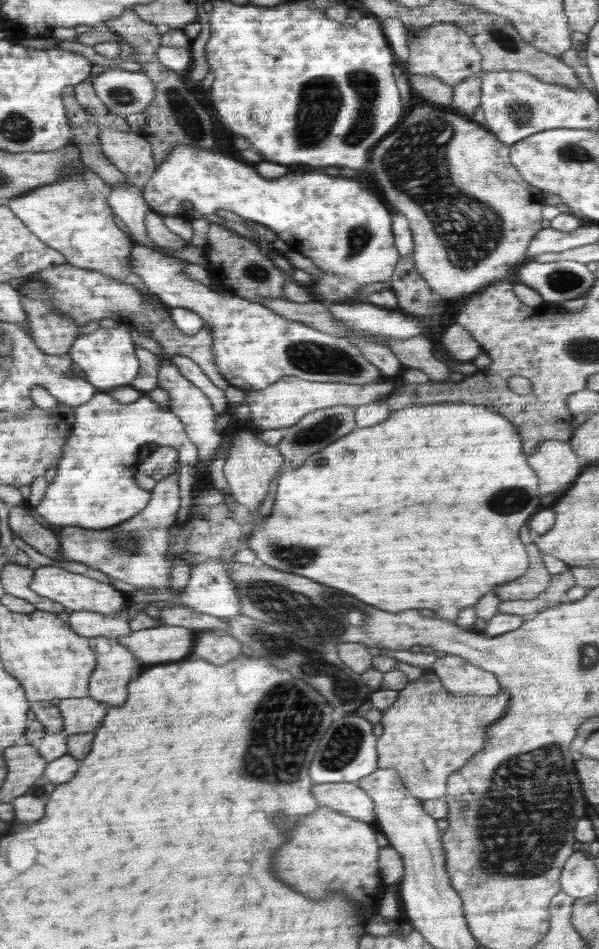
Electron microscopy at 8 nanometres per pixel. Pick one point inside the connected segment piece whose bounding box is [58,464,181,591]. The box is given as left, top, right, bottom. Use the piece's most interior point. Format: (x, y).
(134, 552)

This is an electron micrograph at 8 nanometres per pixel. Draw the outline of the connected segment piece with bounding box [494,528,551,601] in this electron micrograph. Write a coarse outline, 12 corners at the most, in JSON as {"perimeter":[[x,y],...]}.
{"perimeter":[[522,528],[528,570],[494,592],[501,601],[532,600],[548,588],[551,575],[538,535]]}

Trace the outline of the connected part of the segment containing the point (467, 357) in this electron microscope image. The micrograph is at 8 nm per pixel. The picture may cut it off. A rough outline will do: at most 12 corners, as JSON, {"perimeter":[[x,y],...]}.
{"perimeter":[[457,323],[447,326],[440,347],[458,363],[482,354],[480,343]]}

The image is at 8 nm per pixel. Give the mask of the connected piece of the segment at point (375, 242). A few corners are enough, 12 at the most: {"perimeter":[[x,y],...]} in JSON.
{"perimeter":[[178,144],[142,196],[264,224],[359,302],[401,258],[390,208],[356,180],[276,180]]}

